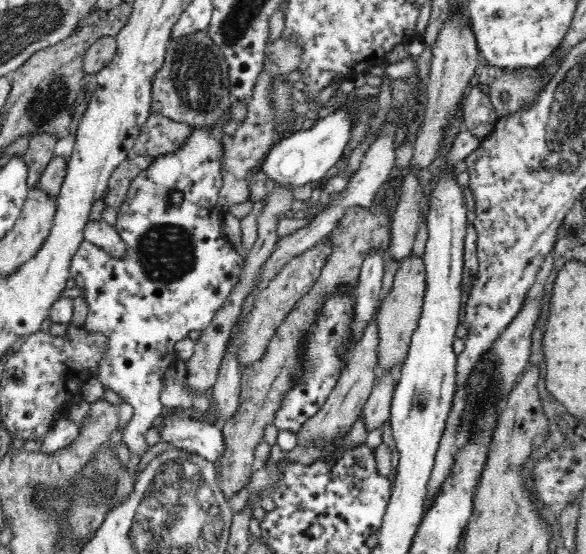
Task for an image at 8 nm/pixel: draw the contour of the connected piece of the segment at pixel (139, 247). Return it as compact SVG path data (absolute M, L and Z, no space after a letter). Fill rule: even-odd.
M226 113L211 131L194 129L180 150L155 155L150 166L134 178L113 226L127 244L127 253L122 258L114 258L92 242L83 240L72 256L68 270L68 278L74 281L76 287L83 289L82 297L89 309L86 324L90 331L105 332L109 338L109 357L102 361L96 375L103 386L116 392L123 402L134 408L132 420L120 434L129 452L138 456L146 454L149 447L146 432L161 416L163 404L159 399L160 391L164 388L164 373L172 368L178 358L175 344L192 330L201 332L208 328L217 314L229 304L230 297L242 282L246 254L242 254L242 249L230 242L222 232L225 210L219 198L222 188L220 166L223 163L220 134L230 117L231 113ZM171 191L183 193L183 201L179 205L169 200Z

